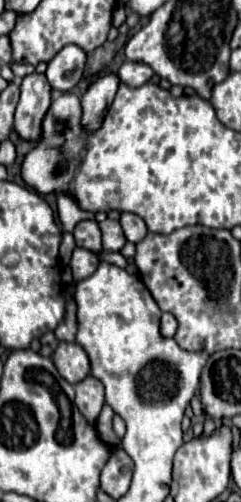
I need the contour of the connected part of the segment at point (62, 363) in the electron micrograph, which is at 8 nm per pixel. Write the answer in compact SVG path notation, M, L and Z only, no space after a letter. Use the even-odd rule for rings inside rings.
M60 342L54 350L54 366L70 384L82 382L90 374L90 360L82 346L76 342Z

